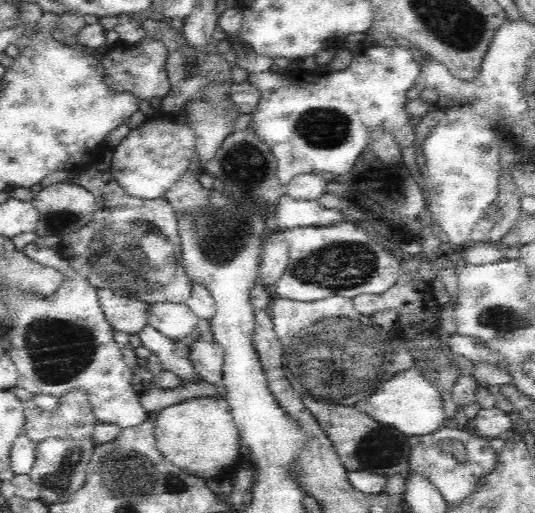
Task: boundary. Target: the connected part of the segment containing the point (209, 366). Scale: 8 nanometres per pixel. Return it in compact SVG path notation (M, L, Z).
M207 330L192 344L188 354L200 380L217 384L223 380L223 348L214 340L213 332Z

